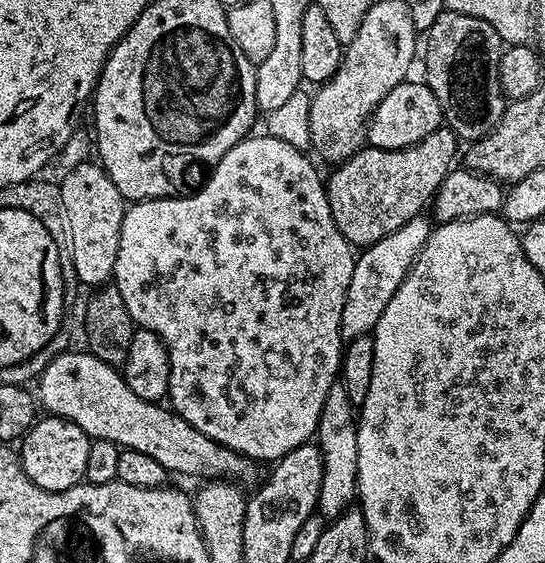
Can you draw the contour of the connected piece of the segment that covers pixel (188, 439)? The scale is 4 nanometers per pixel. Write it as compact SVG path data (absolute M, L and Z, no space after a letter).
M69 349L55 355L38 376L36 399L43 412L80 425L91 440L112 441L119 449L144 453L160 461L167 473L191 475L197 481L225 477L238 485L246 485L253 477L255 464L245 455L212 441L212 437L204 437L204 433L192 429L192 425L169 406L136 397L122 379L119 368L100 361L89 350L81 350Z

